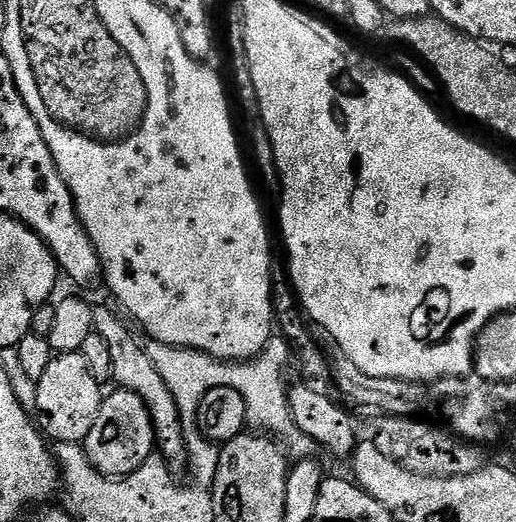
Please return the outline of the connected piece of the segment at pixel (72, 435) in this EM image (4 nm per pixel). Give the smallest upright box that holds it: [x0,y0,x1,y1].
[35,353,103,444]

